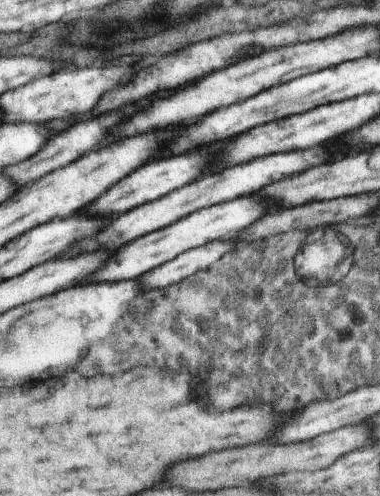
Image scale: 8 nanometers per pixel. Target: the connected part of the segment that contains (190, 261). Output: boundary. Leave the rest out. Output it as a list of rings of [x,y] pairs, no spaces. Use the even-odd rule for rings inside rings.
[[[234,238],[223,239],[223,241],[217,239],[205,246],[189,249],[184,254],[177,255],[177,258],[161,264],[156,270],[141,275],[143,291],[147,293],[150,289],[163,289],[163,287],[186,279],[196,271],[205,271],[223,254],[233,249],[237,249]]]

